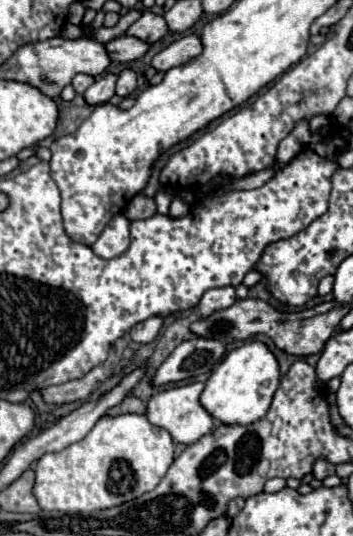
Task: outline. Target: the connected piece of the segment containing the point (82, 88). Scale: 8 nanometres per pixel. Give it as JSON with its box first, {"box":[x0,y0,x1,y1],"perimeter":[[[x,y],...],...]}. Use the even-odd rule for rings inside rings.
{"box":[71,73,95,93],"perimeter":[[[79,73],[79,75],[75,75],[75,77],[73,77],[71,85],[73,85],[75,93],[85,93],[85,91],[87,91],[87,87],[89,87],[93,81],[95,81],[95,79],[93,79],[91,75],[83,75],[83,73]]]}

